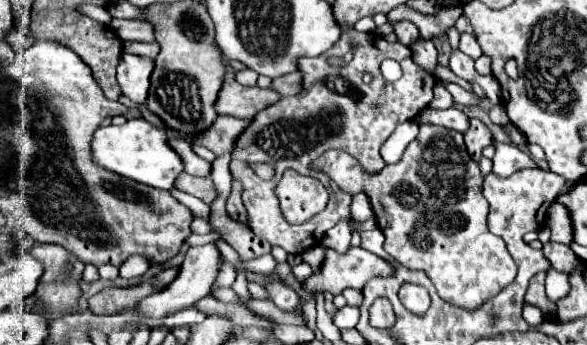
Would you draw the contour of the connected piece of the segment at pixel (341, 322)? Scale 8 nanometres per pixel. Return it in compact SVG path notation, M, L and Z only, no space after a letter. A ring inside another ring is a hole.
M345 305L343 309L337 309L337 313L333 315L333 323L335 323L339 329L355 327L357 321L359 321L359 309L357 309L357 307L351 307L351 305Z

